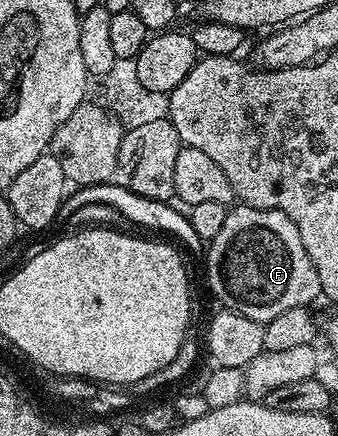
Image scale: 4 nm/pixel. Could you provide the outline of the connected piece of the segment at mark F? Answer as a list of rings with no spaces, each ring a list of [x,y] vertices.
[[[239,207],[228,211],[226,222],[222,222],[222,230],[218,230],[207,245],[208,288],[224,303],[221,305],[229,312],[237,312],[265,325],[286,310],[308,308],[316,299],[321,299],[318,270],[314,270],[314,262],[310,254],[306,254],[306,246],[302,246],[298,226],[294,226],[286,214],[273,208]]]

